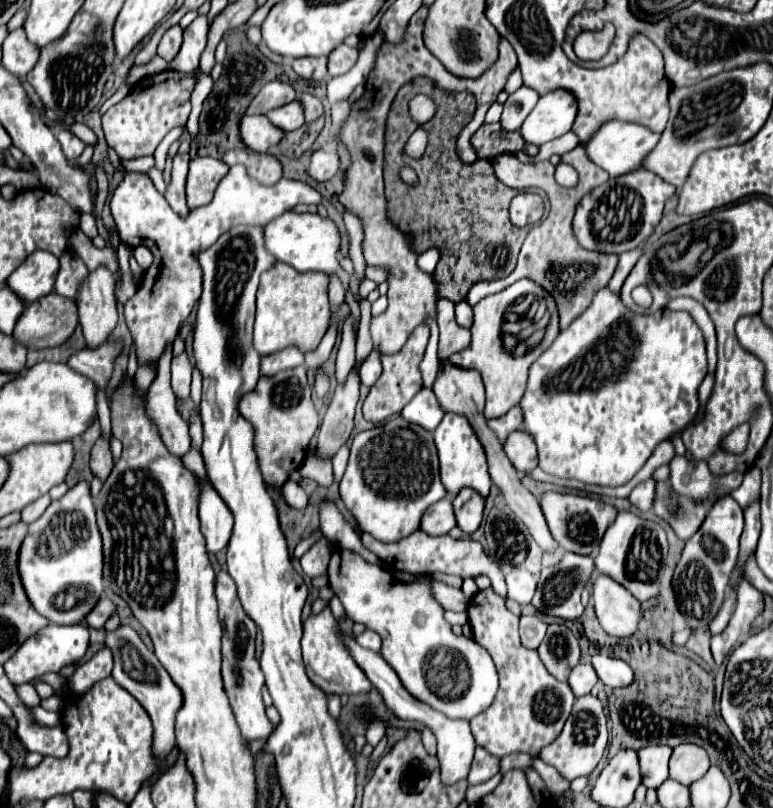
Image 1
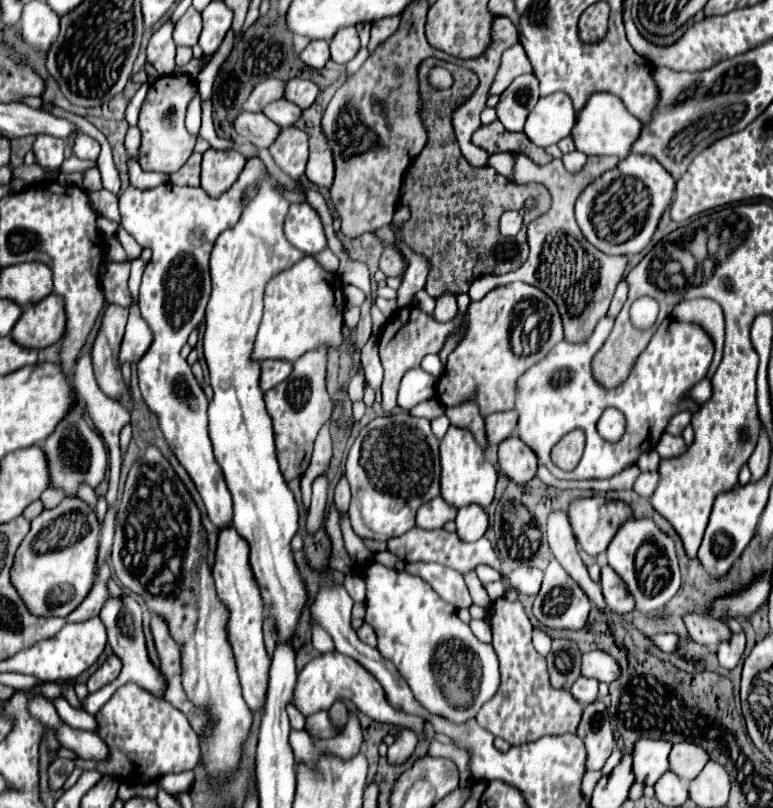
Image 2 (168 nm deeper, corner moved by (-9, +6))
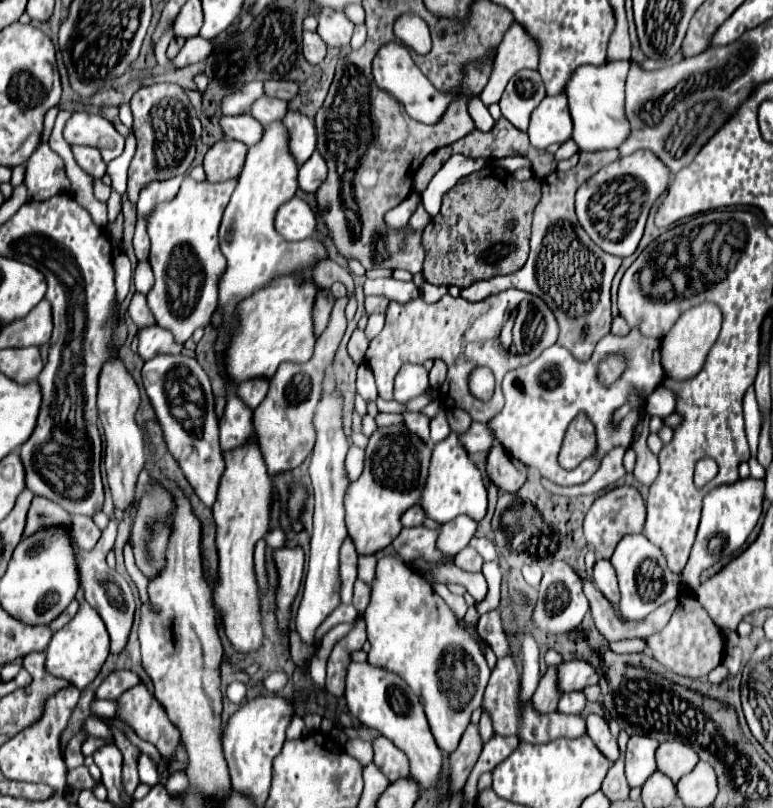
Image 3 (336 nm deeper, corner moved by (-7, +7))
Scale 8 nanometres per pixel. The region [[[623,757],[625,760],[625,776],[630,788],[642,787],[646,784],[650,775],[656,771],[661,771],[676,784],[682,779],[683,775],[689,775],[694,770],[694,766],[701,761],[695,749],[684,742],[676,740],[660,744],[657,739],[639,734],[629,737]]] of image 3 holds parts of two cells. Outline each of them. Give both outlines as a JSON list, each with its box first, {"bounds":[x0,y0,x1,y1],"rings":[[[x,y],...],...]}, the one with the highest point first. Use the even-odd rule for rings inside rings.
[{"bounds":[623,734,658,788],"rings":[[[636,734],[629,737],[623,757],[625,776],[630,788],[642,787],[650,775],[657,771],[658,746],[658,740],[648,736]]]},{"bounds":[656,740,701,784],"rings":[[[678,740],[662,743],[656,750],[657,771],[670,777],[674,784],[678,783],[683,775],[689,775],[699,761],[701,759],[695,749]]]}]

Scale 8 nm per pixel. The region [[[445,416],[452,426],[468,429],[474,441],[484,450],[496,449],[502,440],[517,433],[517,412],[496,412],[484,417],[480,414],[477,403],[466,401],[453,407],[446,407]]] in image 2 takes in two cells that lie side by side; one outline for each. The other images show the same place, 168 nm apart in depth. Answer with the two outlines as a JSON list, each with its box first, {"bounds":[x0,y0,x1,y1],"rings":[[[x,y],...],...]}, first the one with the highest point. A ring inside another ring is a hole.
[{"bounds":[445,401,488,450],"rings":[[[466,401],[453,407],[446,407],[445,416],[452,426],[460,429],[468,429],[474,441],[488,450],[485,438],[485,419],[480,414],[477,403]]]},{"bounds":[485,412,517,449],"rings":[[[496,412],[485,419],[485,438],[488,449],[496,449],[502,440],[517,433],[517,412]]]}]

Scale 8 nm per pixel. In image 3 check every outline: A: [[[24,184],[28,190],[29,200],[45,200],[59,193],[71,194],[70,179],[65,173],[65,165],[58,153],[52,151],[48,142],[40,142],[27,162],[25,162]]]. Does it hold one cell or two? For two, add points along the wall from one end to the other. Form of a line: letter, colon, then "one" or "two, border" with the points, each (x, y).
A: one

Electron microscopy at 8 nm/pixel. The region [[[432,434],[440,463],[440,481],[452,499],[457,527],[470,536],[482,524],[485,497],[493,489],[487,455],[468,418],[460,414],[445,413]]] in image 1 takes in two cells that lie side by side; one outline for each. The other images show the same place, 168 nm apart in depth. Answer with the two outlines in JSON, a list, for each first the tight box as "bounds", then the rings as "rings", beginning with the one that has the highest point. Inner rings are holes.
[{"bounds":[434,412,493,498],"rings":[[[452,412],[445,413],[441,423],[434,431],[434,441],[440,463],[440,481],[450,498],[455,497],[460,489],[466,487],[475,490],[476,493],[488,496],[493,489],[491,475],[489,475],[487,455],[481,445],[479,437],[476,437],[468,418]]]},{"bounds":[452,487,485,536],"rings":[[[469,487],[460,489],[460,492],[452,497],[457,527],[463,530],[464,534],[470,536],[482,524],[483,508],[485,507],[485,497],[476,493]]]}]

